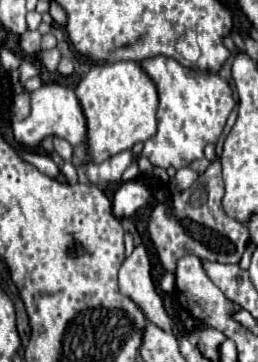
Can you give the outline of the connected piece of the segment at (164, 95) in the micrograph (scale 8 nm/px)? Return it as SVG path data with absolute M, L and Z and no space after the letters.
M163 55L141 61L141 67L149 73L159 91L157 135L145 143L143 157L163 169L187 167L191 161L203 157L205 145L217 143L225 121L235 107L233 89L219 73L207 75L197 69L183 67L179 61Z

